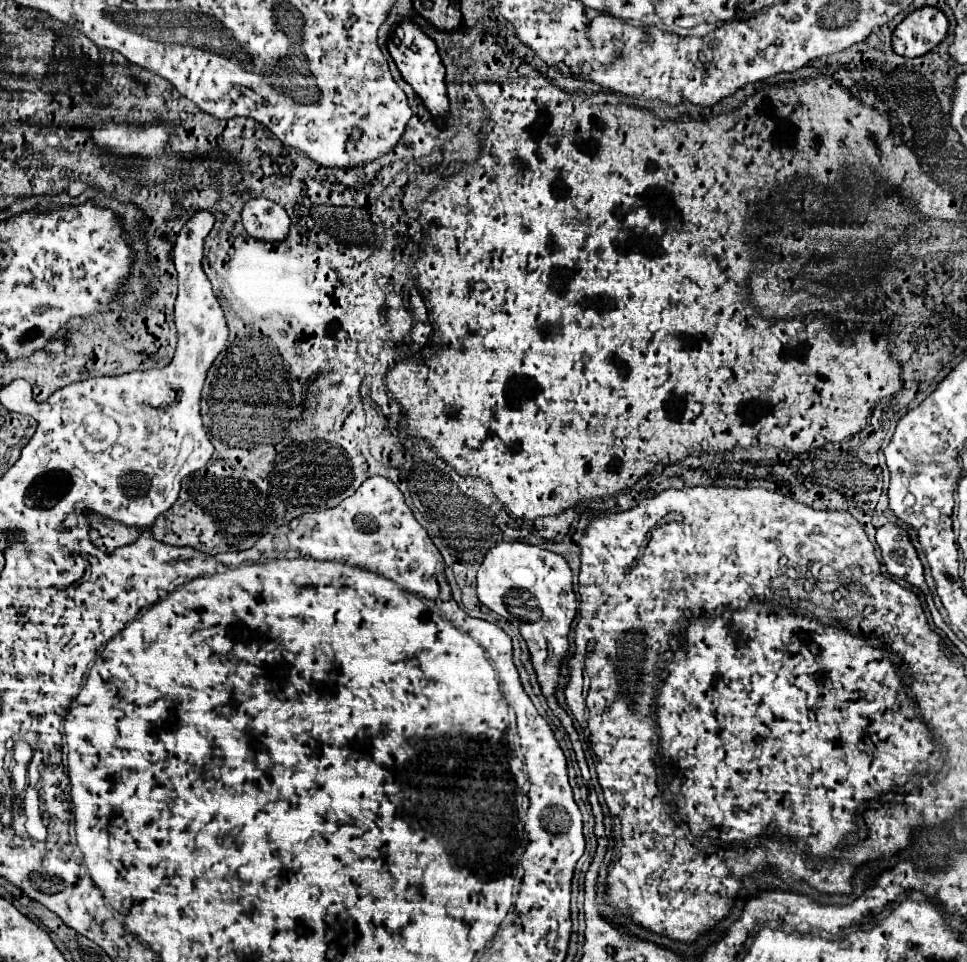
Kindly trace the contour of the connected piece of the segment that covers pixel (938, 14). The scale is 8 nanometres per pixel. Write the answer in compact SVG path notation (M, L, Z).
M935 6L911 12L893 32L893 50L901 56L923 56L937 48L949 30L947 16Z

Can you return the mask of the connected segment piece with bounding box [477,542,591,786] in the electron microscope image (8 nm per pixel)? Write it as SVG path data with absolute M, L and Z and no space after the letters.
M501 542L485 554L485 560L477 572L477 596L489 610L517 622L517 628L531 652L531 662L535 666L537 680L549 702L549 708L555 712L555 716L559 716L571 736L583 783L587 786L591 776L582 743L578 737L575 738L577 732L571 716L559 706L555 698L555 690L561 678L561 662L563 656L567 656L569 652L567 636L579 606L573 592L573 574L569 564L563 556L543 550L539 546L531 546L525 542Z

